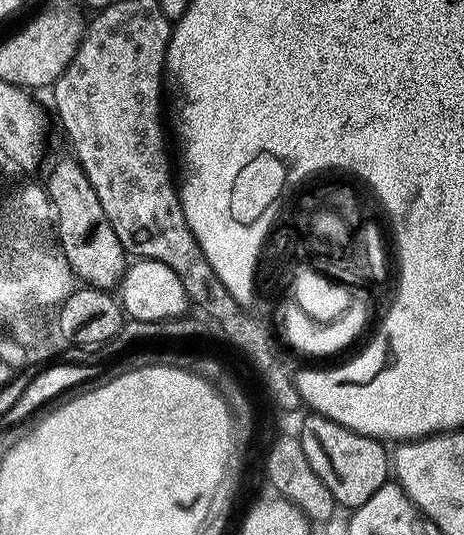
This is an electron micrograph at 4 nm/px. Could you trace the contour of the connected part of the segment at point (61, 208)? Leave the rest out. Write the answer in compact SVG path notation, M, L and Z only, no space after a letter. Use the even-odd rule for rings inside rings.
M75 157L60 159L48 171L46 194L54 208L54 235L58 240L60 252L66 257L73 276L81 284L90 287L112 289L124 276L126 252L122 241L118 241L118 233L106 221L106 213L102 209L102 201L98 201L98 193L94 193L94 185L80 168Z

